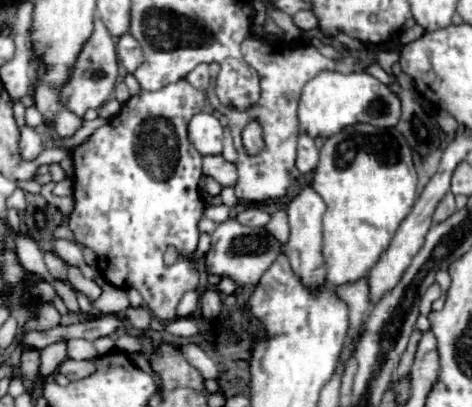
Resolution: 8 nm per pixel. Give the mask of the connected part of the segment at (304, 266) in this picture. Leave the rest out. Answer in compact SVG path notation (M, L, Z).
M306 185L290 203L288 203L288 223L290 223L290 239L282 247L282 251L288 255L294 273L310 287L320 287L326 281L326 265L322 257L322 215L326 211L326 205L322 197Z

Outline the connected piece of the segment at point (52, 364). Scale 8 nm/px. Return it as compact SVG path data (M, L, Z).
M62 339L41 351L39 372L42 377L54 373L60 363L67 358L67 345L68 341Z

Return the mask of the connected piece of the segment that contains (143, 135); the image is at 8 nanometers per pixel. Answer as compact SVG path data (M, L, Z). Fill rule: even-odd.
M180 79L176 83L170 83L158 91L140 91L138 95L132 95L124 105L122 105L122 111L118 113L116 121L114 117L110 121L106 121L90 139L88 143L76 147L72 151L72 161L76 161L74 165L74 191L76 191L76 207L74 207L74 213L70 215L68 219L68 227L72 229L74 237L78 243L90 247L96 255L98 255L98 269L102 271L104 279L108 279L108 283L112 283L114 287L120 287L120 289L128 289L128 287L134 287L140 291L144 303L148 305L148 309L152 311L154 317L158 317L160 321L174 321L176 319L176 307L180 303L180 299L184 297L184 293L188 291L194 291L198 289L198 269L194 267L194 253L196 253L196 245L198 245L198 221L202 217L202 211L204 211L204 203L200 199L200 193L198 193L198 185L200 185L200 179L202 179L202 155L196 153L194 145L188 141L188 135L186 135L186 127L188 127L188 121L206 109L206 93L192 87L186 79ZM168 247L174 247L178 251L178 259L168 265L164 263L164 253Z

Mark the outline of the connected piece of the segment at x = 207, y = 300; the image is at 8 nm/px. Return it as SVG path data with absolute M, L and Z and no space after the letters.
M206 289L202 293L200 305L202 305L202 315L208 319L216 319L222 311L222 301L220 301L220 295L216 289Z

